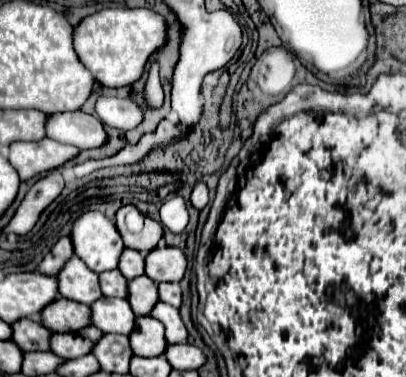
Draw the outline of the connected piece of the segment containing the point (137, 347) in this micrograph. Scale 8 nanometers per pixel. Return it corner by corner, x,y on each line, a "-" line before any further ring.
137,317
137,327
129,339
133,353
139,357
159,357
169,345
165,339
165,325
153,317

